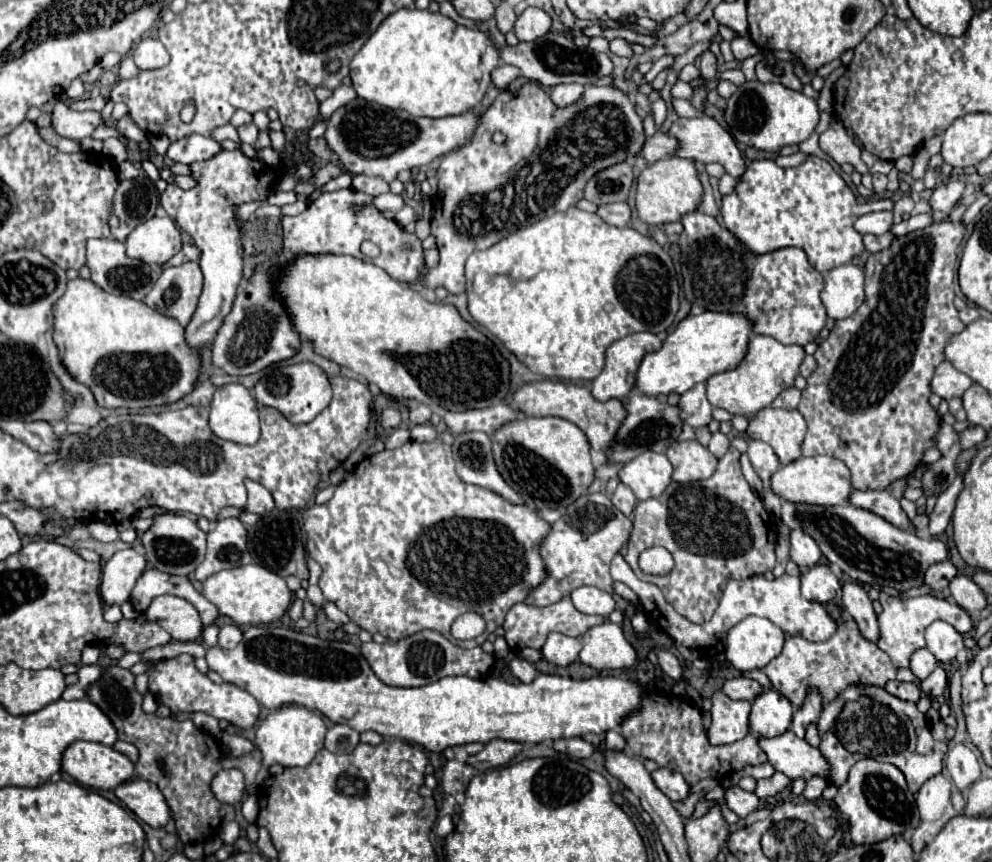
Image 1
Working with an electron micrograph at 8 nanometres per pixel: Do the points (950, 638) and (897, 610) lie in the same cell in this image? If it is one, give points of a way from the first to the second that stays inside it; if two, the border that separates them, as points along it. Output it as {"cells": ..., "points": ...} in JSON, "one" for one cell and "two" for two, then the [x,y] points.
{"cells":"two","points":[[927,648],[926,629],[937,620],[950,623],[958,633],[965,636]]}

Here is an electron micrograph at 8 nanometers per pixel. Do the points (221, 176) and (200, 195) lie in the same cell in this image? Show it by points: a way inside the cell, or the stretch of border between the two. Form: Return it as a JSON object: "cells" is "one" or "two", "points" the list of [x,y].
{"cells":"one","points":[[210,185]]}

